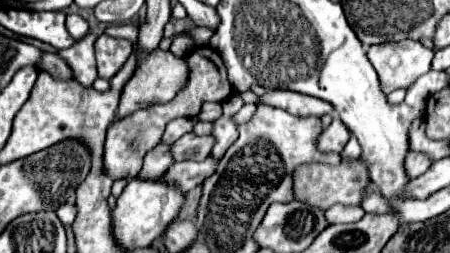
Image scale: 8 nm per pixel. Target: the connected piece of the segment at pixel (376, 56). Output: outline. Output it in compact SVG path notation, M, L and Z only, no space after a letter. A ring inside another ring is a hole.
M412 39L372 45L368 51L368 59L376 69L386 95L394 89L410 87L420 75L428 73L432 57L432 49Z

